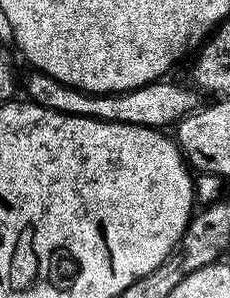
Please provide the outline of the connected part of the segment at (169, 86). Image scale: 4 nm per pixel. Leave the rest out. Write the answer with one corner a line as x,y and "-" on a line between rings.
31,71
28,74
26,96
36,105
58,113
92,117
126,125
143,125
156,131
162,130
164,128
162,125
174,126
201,105
200,94
194,88
191,90
183,85
174,85
171,79
160,79
140,89
124,93
85,93
41,72

